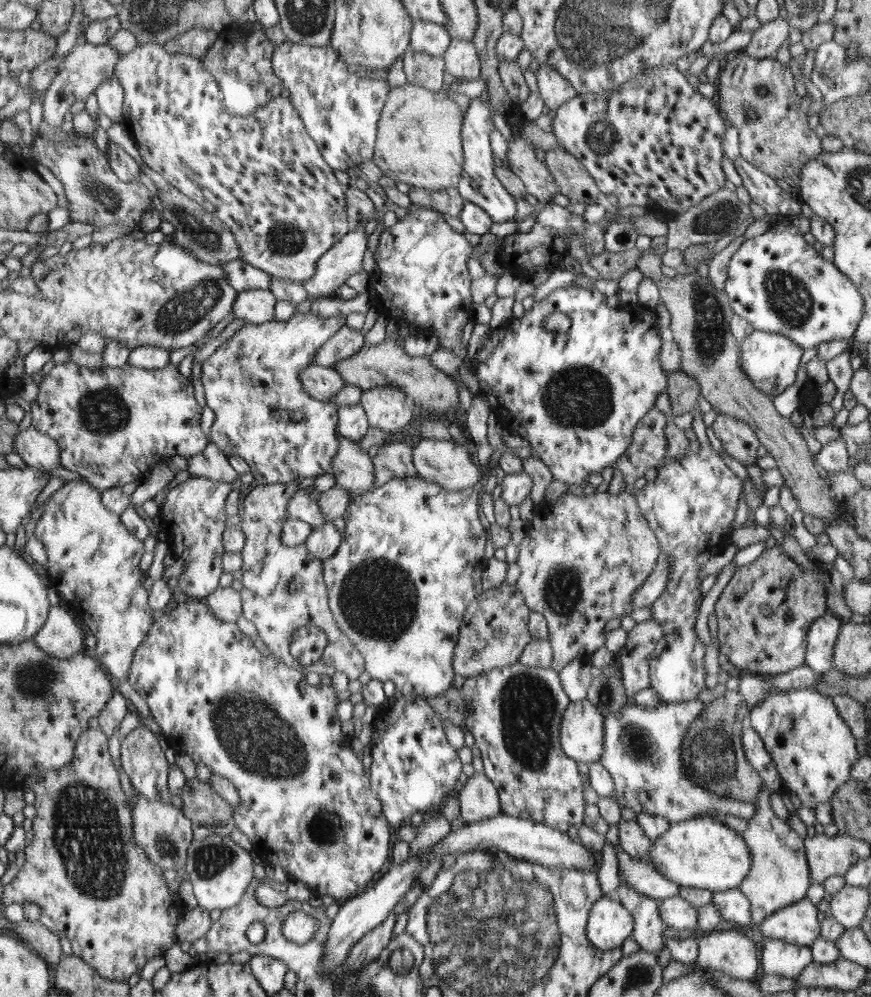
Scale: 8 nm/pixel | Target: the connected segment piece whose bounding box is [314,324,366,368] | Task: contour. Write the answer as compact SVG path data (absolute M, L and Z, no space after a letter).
M346 324L316 351L314 364L335 368L338 362L356 355L365 343L365 337Z

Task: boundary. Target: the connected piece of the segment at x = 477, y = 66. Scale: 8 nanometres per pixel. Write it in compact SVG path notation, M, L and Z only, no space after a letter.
M453 38L443 57L447 61L447 71L451 79L466 82L480 78L481 62L473 41Z

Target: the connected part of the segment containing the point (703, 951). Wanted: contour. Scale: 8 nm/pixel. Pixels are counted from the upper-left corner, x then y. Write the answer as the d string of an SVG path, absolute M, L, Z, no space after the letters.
M714 930L707 936L698 938L699 955L695 962L703 968L721 970L726 974L740 980L755 980L761 974L760 962L758 962L758 952L756 946L750 938L746 937L742 931L736 930Z

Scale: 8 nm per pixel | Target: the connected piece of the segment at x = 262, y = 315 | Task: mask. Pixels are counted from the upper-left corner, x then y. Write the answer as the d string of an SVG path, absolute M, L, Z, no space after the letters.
M269 288L243 290L238 292L232 312L245 323L262 324L274 319L277 301Z

